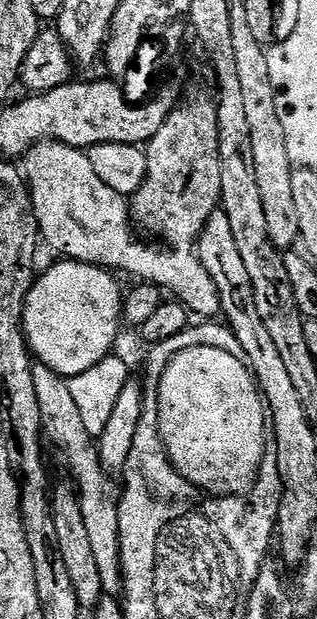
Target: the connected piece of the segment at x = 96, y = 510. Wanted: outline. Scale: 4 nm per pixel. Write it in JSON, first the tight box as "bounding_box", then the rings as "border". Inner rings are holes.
{"bounding_box":[32,363,124,598],"border":[[[39,363],[33,364],[32,370],[34,371],[34,391],[38,391],[38,411],[42,411],[44,433],[49,442],[52,440],[64,452],[64,457],[68,460],[68,465],[72,468],[73,475],[76,476],[74,485],[80,498],[82,519],[86,519],[86,532],[90,534],[90,548],[94,551],[94,559],[98,562],[98,571],[102,575],[102,587],[109,598],[111,596],[119,598],[124,591],[124,572],[122,571],[122,555],[120,554],[121,486],[119,484],[115,485],[108,478],[111,477],[109,470],[102,467],[100,446],[90,435],[90,431],[86,431],[86,426],[82,423],[82,414],[78,412],[78,407],[74,404],[74,398],[70,396],[68,378],[60,376],[59,373],[56,373],[50,367]]]}

